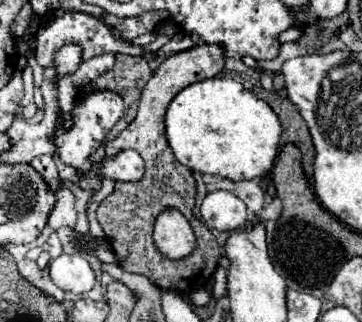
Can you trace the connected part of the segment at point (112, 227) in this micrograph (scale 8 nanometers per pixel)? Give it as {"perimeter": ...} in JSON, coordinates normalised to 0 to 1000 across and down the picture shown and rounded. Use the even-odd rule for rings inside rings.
{"perimeter":[[[541,140],[519,158],[470,171],[442,196],[442,208],[425,220],[403,270],[392,276],[387,326],[376,370],[304,444],[293,444],[293,488],[320,488],[320,475],[343,463],[370,463],[398,494],[398,550],[370,568],[337,568],[320,562],[315,599],[304,599],[265,649],[265,680],[282,699],[298,755],[315,773],[326,823],[354,848],[403,854],[431,891],[492,904],[492,910],[530,910],[541,898],[558,898],[569,873],[591,854],[608,804],[608,761],[597,736],[580,724],[580,711],[536,674],[536,612],[541,612],[541,562],[530,550],[530,531],[486,500],[453,407],[453,357],[470,326],[470,314],[519,264],[541,252],[564,252],[580,239],[597,239],[619,208],[619,152],[602,140]],[[459,643],[486,643],[508,661],[508,674],[536,705],[547,767],[530,792],[475,811],[453,798],[420,748],[420,705],[425,680],[442,655]]]}

